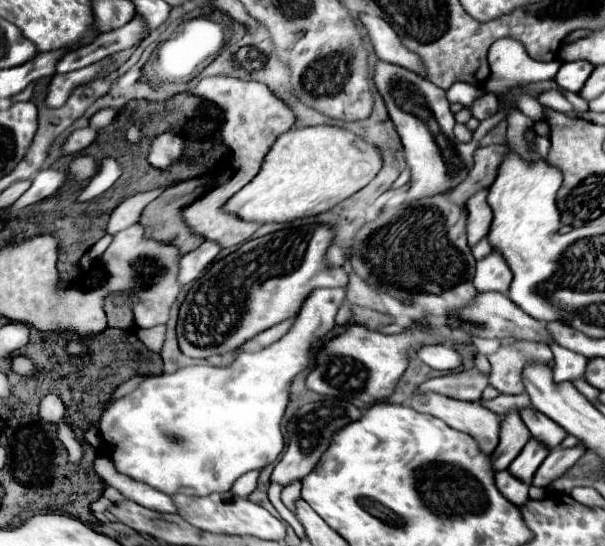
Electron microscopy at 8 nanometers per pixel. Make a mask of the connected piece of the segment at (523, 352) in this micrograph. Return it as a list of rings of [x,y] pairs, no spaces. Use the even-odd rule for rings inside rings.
[[[518,341],[516,345],[502,345],[494,355],[488,355],[488,361],[492,365],[490,385],[500,393],[522,393],[522,369],[528,359],[544,359],[546,363],[550,363],[552,351],[546,343],[536,341]]]

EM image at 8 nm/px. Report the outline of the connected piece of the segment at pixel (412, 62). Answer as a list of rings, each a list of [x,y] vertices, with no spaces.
[[[360,13],[360,21],[362,21],[362,25],[370,37],[370,43],[374,47],[378,59],[406,67],[406,69],[416,71],[418,75],[424,77],[422,61],[400,43],[398,35],[394,33],[394,29],[384,19],[368,15],[368,13]]]

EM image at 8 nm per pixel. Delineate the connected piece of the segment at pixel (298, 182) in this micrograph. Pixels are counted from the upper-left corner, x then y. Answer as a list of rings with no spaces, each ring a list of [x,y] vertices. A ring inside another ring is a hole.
[[[316,125],[316,127],[306,127],[306,129],[296,129],[284,133],[268,151],[266,159],[262,161],[262,171],[258,171],[258,177],[254,177],[242,191],[234,193],[222,209],[226,213],[238,215],[238,219],[248,219],[252,223],[290,223],[294,219],[306,219],[320,215],[358,189],[362,189],[382,167],[380,153],[374,145],[368,145],[354,133],[340,129],[340,127],[330,127],[330,125]]]

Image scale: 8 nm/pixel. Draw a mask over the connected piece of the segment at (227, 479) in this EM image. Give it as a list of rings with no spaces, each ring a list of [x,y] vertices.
[[[314,289],[304,301],[296,323],[280,341],[256,353],[240,351],[228,367],[190,365],[174,373],[146,377],[132,393],[114,401],[100,419],[100,437],[114,449],[112,461],[116,469],[166,495],[210,495],[214,491],[230,491],[240,475],[272,463],[284,449],[280,421],[288,405],[290,381],[296,373],[310,367],[310,349],[334,327],[334,317],[344,297],[346,289]]]

